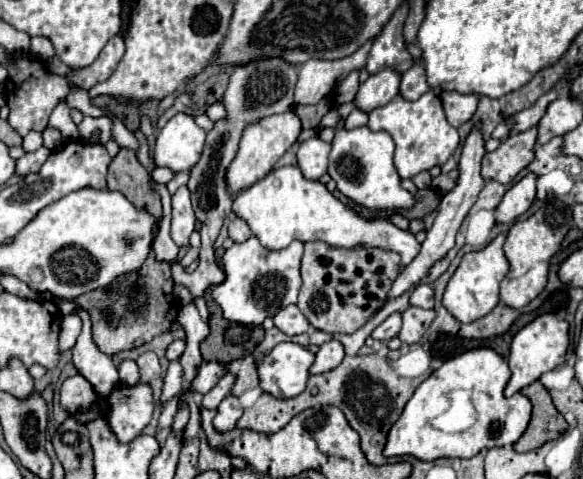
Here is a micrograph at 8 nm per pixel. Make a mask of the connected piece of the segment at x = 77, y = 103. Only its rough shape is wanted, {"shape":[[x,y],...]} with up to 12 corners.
{"shape":[[76,85],[66,97],[70,108],[84,115],[104,115],[98,107],[92,107],[88,91]]}

